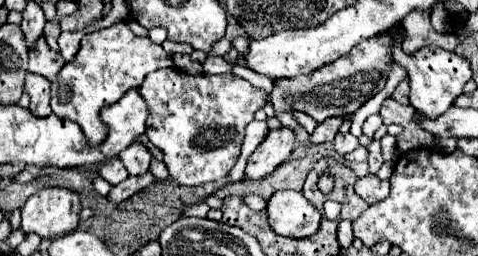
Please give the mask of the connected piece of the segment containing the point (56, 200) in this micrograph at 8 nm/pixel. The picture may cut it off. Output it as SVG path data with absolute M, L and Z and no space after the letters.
M40 189L34 193L26 205L22 207L22 231L24 233L38 233L40 237L60 237L66 233L72 233L78 227L80 221L80 197L72 189Z

